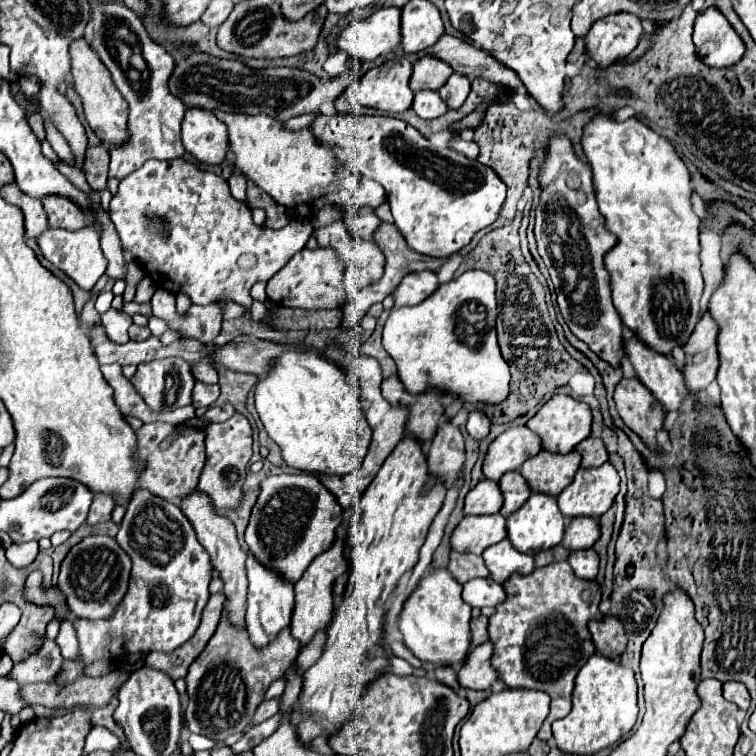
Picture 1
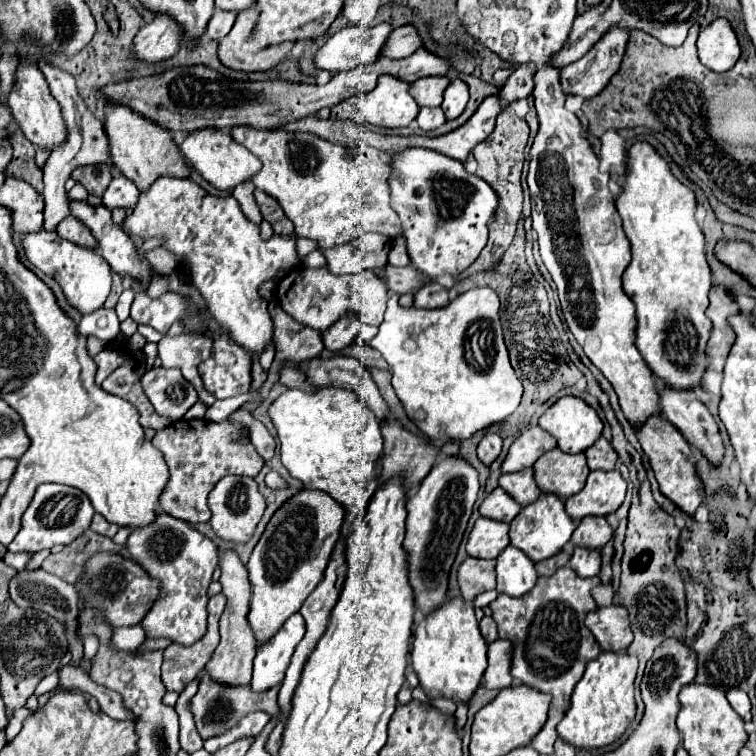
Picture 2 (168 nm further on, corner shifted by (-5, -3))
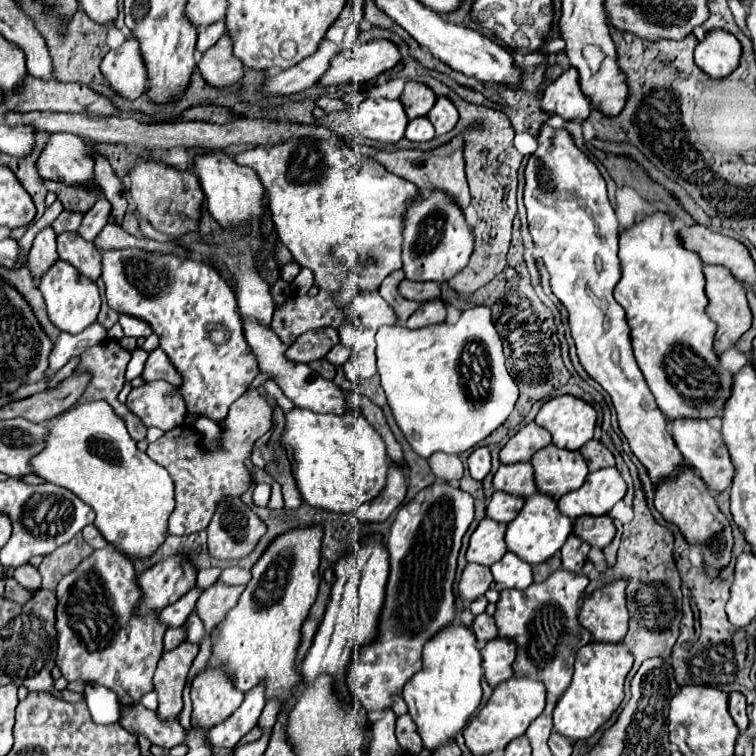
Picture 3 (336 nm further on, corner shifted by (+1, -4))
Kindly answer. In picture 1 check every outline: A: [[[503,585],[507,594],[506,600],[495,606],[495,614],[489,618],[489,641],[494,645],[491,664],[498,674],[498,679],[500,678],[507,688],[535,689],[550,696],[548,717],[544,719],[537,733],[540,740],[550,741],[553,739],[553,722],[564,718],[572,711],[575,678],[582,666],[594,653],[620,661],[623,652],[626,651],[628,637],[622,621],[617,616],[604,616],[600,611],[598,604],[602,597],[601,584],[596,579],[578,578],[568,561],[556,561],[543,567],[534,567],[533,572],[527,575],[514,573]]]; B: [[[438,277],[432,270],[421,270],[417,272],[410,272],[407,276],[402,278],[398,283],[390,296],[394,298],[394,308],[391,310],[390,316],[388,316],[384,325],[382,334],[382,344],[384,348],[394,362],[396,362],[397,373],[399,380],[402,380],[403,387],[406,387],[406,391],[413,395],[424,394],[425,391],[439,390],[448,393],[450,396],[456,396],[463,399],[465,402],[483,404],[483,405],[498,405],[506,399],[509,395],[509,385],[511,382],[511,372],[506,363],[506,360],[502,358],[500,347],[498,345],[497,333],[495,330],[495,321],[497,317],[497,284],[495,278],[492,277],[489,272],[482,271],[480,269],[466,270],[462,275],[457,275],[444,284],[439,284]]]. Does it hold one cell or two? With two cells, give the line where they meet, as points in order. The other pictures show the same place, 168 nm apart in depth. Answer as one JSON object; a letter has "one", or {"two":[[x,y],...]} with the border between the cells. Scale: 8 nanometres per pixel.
{"A":{"two":[[604,616],[602,619],[591,620],[587,624],[591,642],[597,652]]},"B":{"two":[[439,285],[417,304],[394,308]]}}

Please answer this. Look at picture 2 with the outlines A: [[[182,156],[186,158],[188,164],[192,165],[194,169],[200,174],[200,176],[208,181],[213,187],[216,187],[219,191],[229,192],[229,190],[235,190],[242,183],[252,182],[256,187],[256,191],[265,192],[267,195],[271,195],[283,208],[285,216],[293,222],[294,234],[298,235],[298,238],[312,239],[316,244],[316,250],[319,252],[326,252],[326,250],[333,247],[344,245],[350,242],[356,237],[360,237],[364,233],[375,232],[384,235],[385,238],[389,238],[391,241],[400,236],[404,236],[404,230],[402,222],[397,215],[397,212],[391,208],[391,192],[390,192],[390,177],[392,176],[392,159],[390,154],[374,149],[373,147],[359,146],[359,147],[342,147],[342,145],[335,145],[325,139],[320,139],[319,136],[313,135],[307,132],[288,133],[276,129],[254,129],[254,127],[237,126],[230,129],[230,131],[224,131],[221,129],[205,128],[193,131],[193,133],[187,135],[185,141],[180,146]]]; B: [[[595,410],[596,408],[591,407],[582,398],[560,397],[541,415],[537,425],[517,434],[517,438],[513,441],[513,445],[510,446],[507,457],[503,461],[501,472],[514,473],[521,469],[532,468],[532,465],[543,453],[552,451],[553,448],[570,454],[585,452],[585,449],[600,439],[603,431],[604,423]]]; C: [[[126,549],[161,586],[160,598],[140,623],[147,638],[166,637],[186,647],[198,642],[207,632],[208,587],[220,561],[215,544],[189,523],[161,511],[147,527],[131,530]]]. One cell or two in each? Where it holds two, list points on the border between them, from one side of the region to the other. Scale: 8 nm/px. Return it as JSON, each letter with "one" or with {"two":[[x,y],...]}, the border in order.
{"A":{"two":[[229,131],[229,134],[246,147],[261,164],[252,177],[252,181]]},"B":{"two":[[538,423],[554,438],[558,447]]},"C":"one"}

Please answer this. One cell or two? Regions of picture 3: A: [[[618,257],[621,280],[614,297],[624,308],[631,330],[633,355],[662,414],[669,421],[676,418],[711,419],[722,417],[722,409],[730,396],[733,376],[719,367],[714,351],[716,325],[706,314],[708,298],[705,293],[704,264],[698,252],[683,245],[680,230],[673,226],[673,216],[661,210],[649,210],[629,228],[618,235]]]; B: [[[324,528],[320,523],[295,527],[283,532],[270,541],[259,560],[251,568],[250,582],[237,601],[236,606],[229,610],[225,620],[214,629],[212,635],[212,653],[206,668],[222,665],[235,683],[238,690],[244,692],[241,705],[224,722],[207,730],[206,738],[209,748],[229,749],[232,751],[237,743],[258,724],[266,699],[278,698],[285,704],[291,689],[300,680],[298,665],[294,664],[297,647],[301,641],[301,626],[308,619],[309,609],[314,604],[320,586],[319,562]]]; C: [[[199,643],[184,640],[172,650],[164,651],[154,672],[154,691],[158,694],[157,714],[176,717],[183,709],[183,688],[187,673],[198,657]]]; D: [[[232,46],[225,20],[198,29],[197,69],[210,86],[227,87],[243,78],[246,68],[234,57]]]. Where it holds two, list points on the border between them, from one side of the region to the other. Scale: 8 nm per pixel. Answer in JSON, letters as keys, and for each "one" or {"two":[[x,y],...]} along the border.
{"A":"one","B":{"two":[[244,692],[262,680],[265,683],[266,698]]},"C":"one","D":{"two":[[226,30],[212,46],[198,60]]}}

